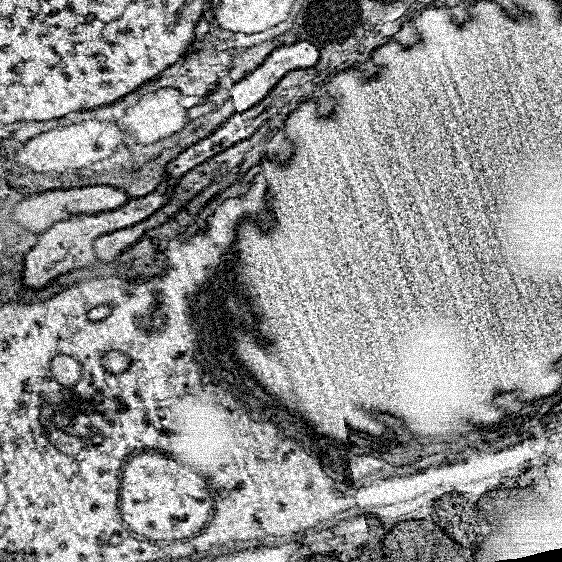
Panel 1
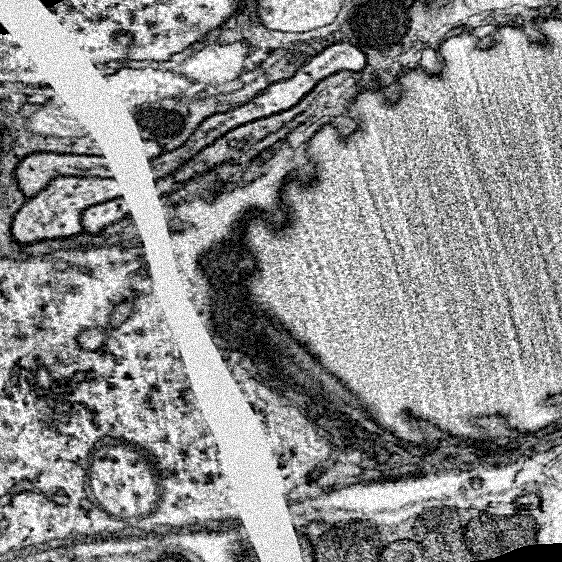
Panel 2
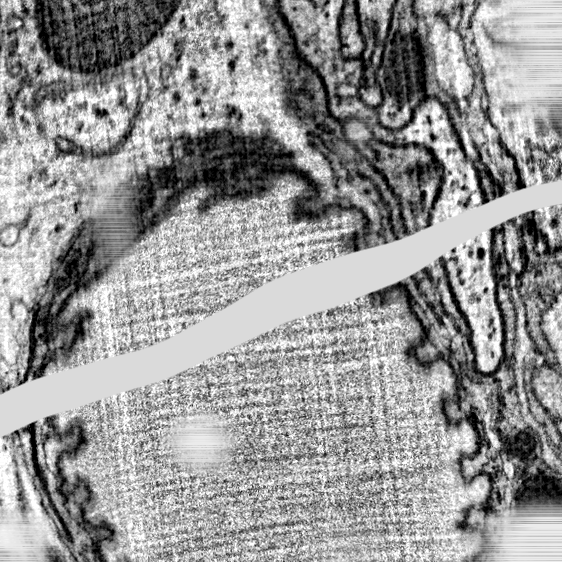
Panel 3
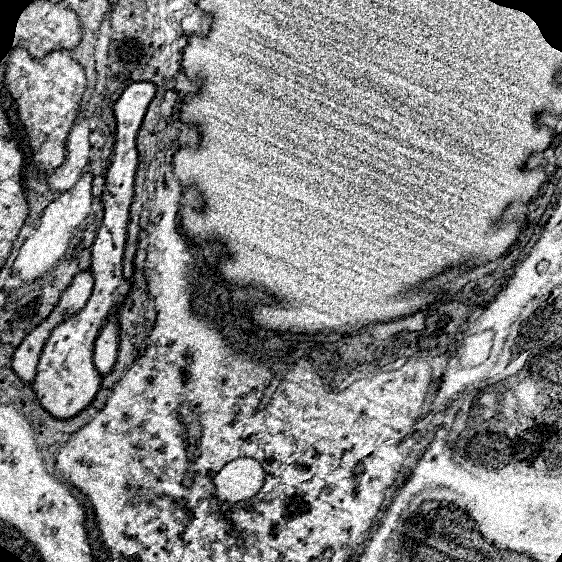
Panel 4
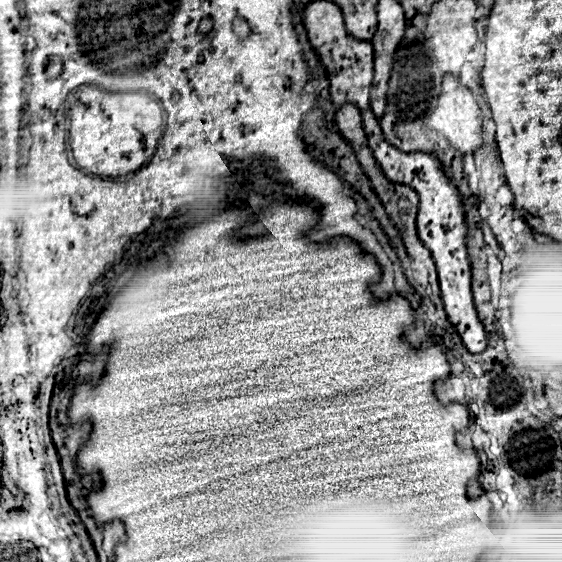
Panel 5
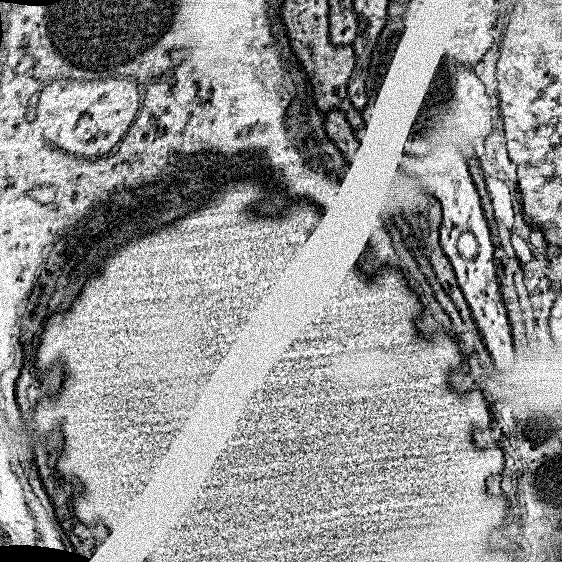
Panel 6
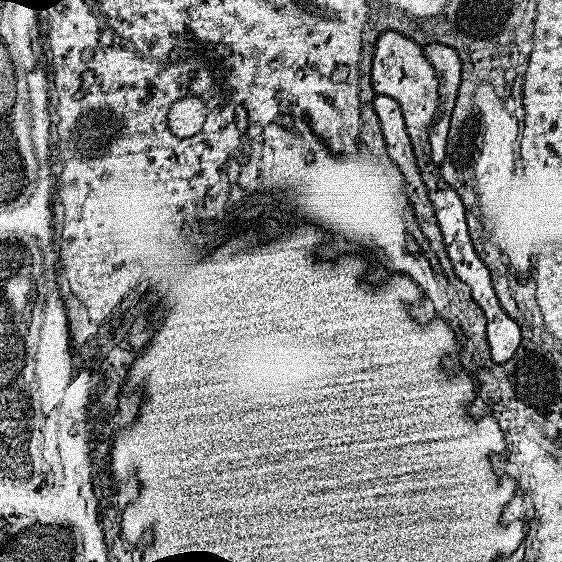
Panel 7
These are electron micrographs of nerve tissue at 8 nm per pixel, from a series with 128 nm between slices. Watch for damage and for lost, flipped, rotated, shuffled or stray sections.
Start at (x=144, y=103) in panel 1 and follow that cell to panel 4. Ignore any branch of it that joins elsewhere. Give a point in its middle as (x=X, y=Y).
(x=62, y=178)

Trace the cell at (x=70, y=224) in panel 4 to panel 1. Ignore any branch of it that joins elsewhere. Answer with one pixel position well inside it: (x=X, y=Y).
(x=77, y=145)

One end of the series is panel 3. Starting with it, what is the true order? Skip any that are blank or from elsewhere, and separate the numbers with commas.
3, 6, 5, 1, 2, 7, 4

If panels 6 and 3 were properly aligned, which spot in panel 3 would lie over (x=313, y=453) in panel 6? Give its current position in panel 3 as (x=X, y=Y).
(x=298, y=454)

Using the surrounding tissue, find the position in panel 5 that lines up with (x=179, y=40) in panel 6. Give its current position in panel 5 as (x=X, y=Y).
(x=184, y=37)

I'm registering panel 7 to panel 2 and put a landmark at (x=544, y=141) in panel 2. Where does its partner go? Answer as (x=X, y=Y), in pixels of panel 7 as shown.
(x=395, y=526)

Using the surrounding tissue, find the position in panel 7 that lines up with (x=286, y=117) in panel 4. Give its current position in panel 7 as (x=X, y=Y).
(x=373, y=417)

